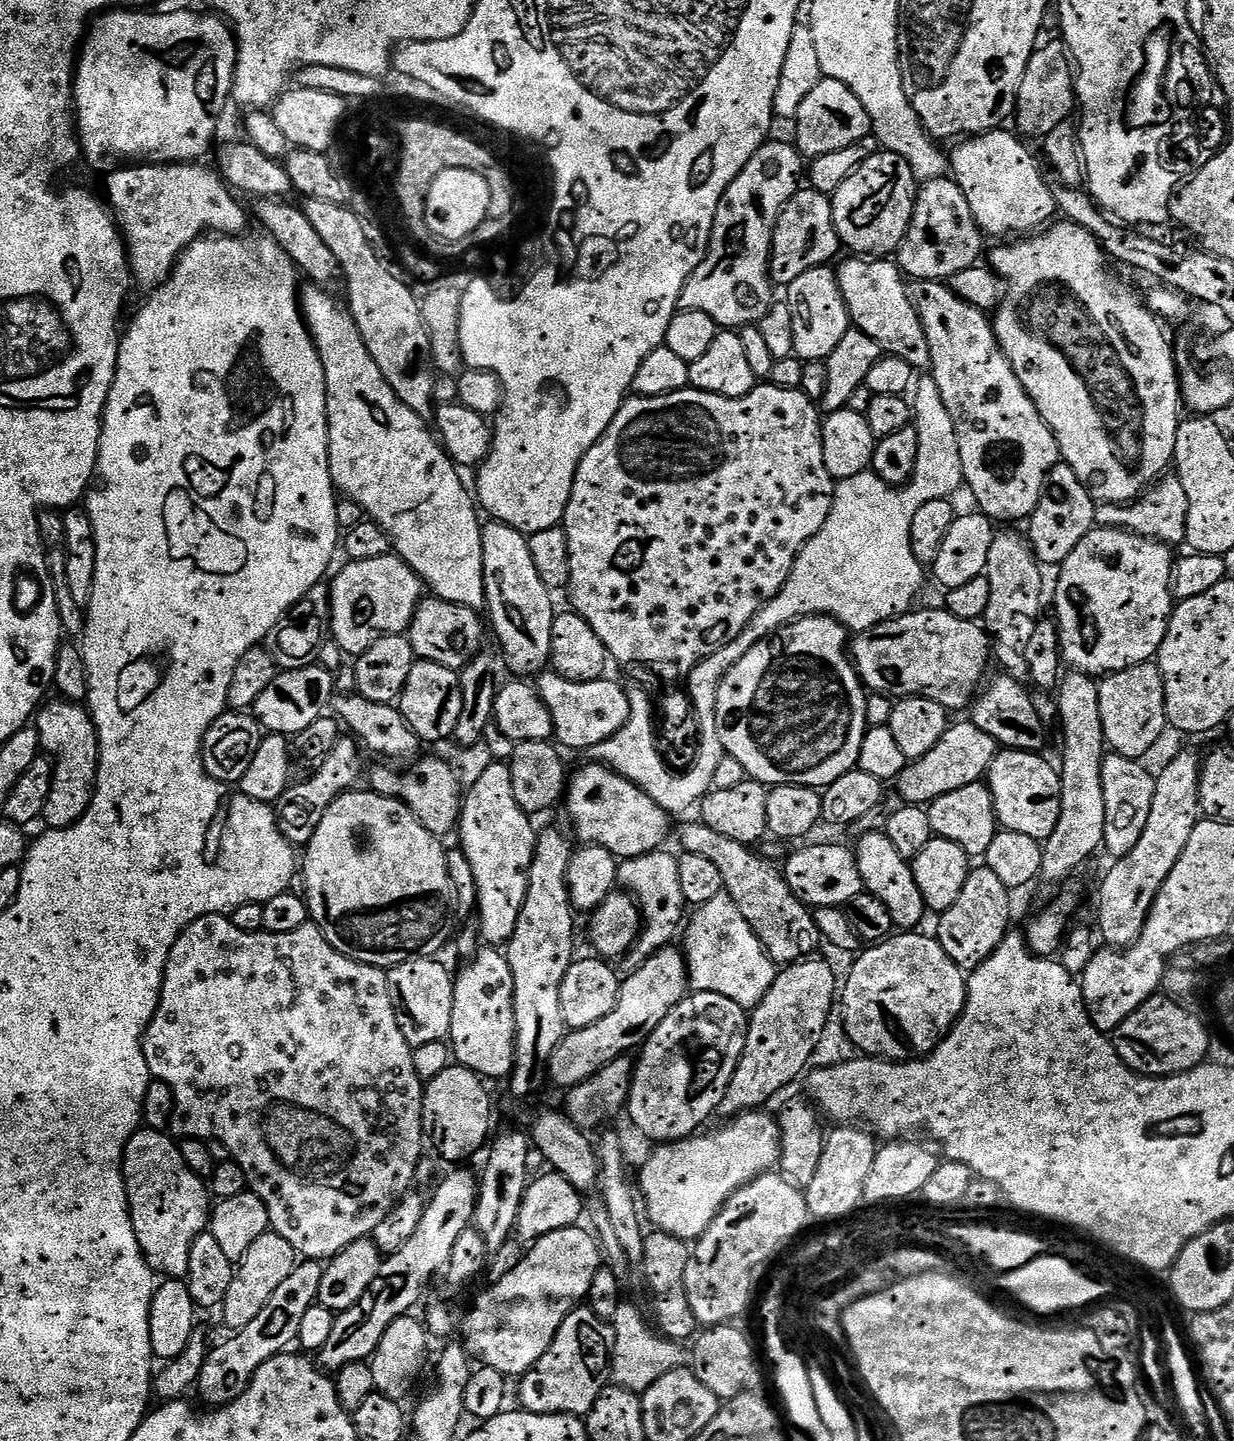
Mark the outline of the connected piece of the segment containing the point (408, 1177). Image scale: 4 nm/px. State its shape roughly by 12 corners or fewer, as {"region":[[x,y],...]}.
{"region":[[198,918],[144,1057],[297,1257],[417,1179],[385,969]]}

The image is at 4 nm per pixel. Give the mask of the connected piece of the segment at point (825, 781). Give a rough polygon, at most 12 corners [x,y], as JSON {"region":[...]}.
{"region":[[803,616],[716,691],[718,738],[765,786],[858,765],[850,633]]}

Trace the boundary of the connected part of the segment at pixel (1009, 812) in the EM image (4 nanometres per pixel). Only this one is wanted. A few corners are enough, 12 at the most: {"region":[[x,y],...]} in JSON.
{"region":[[997,751],[997,825],[1041,842],[1062,814],[1055,763]]}

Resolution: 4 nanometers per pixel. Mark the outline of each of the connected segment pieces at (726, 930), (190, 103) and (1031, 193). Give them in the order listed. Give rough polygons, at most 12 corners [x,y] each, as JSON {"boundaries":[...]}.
{"boundaries":[[[734,898],[682,932],[692,992],[756,1008],[776,981]],[[109,10],[74,81],[83,159],[191,164],[233,99],[219,14]],[[1015,131],[957,143],[950,176],[985,237],[1057,215],[1041,161]]]}

